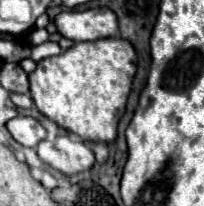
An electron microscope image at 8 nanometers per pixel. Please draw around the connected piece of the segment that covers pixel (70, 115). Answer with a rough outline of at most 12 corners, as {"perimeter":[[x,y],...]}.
{"perimeter":[[130,41],[76,43],[30,73],[34,105],[114,143],[136,75]]}

